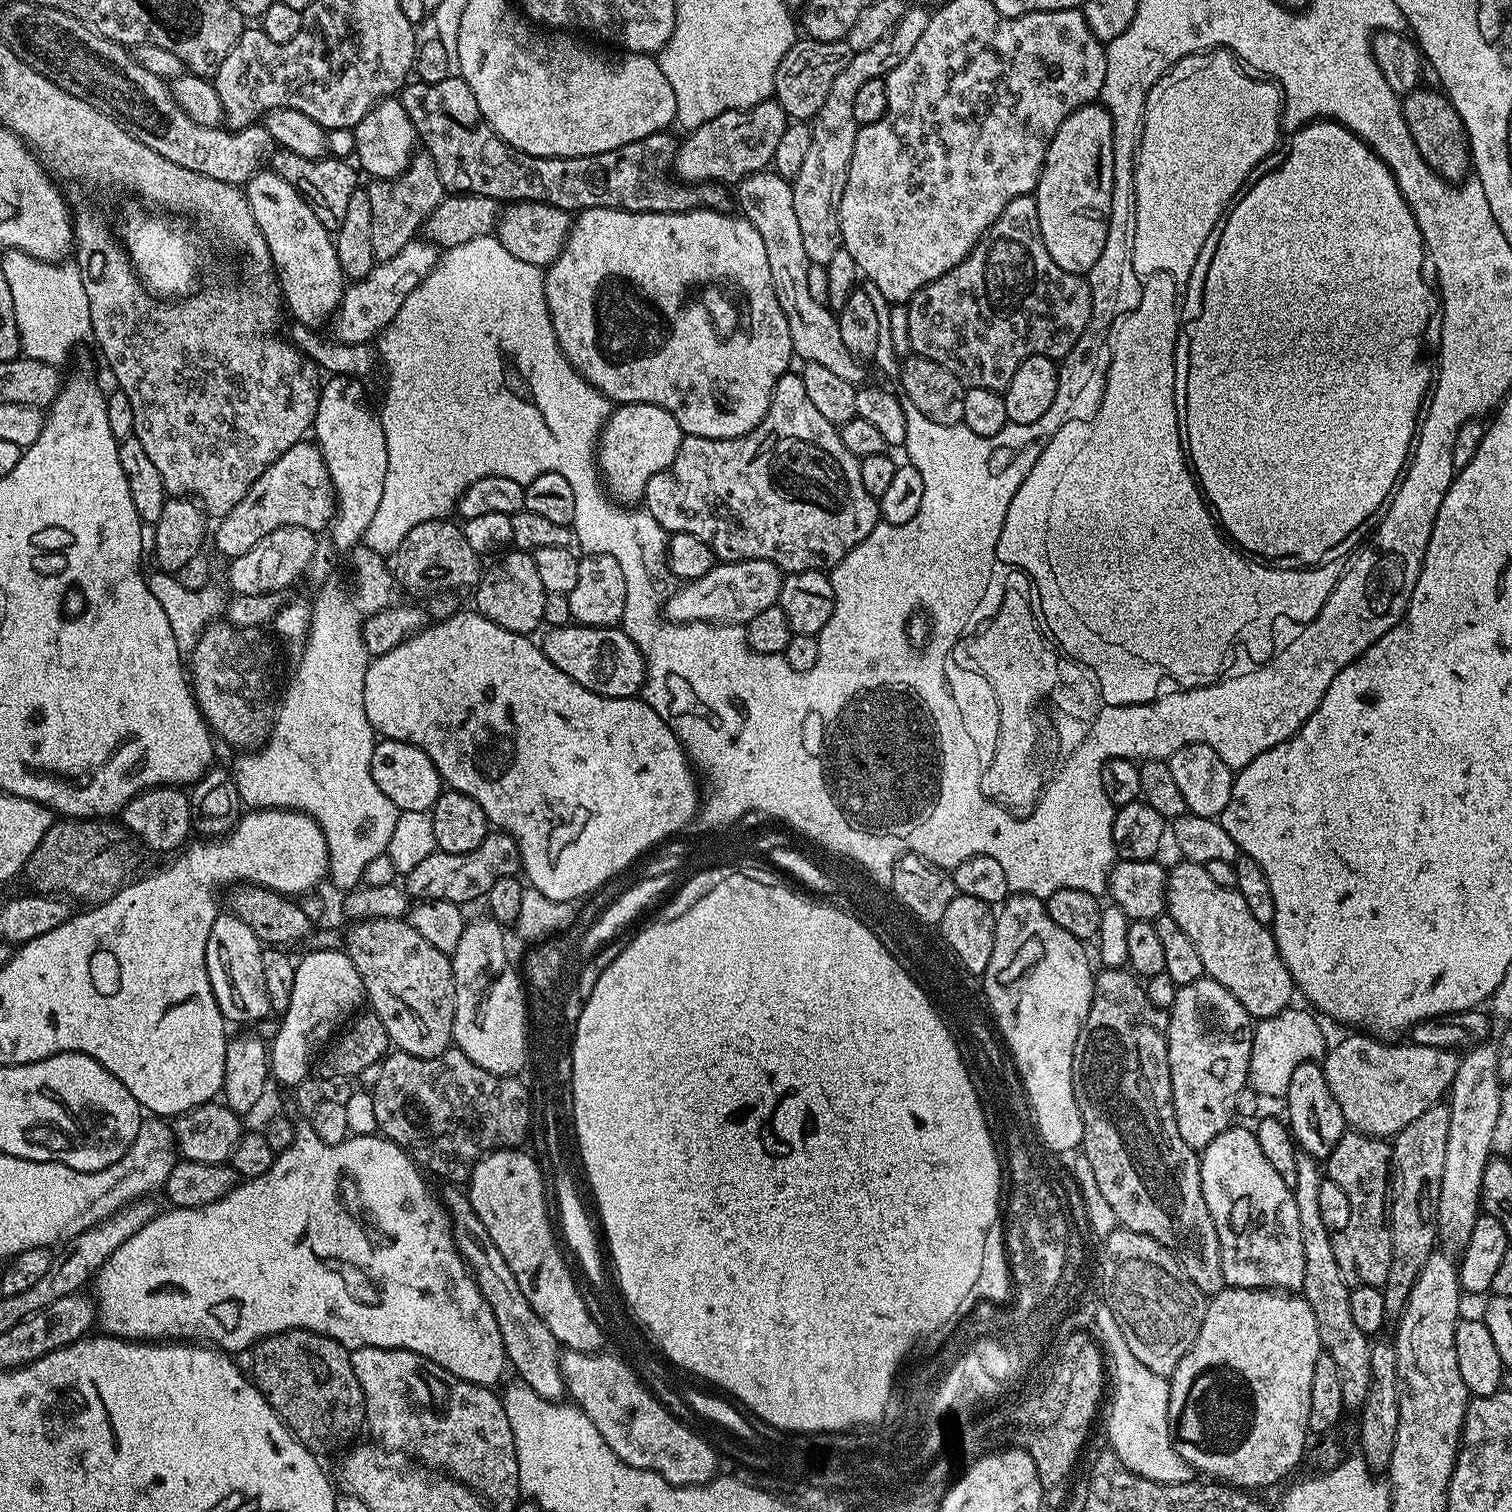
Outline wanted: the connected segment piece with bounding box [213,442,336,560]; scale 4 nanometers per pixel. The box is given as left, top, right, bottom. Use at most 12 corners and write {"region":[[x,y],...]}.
{"region":[[312,442],[290,446],[221,517],[233,560],[282,526],[323,533],[336,491]]}

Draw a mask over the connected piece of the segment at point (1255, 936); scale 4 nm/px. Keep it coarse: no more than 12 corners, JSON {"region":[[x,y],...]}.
{"region":[[1202,864],[1167,873],[1167,915],[1254,1018],[1293,1003],[1269,925]]}

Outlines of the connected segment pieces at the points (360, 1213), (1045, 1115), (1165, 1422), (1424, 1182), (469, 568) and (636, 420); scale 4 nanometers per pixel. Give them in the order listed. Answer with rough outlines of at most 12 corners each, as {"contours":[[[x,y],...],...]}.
{"contours":[[[311,1123],[96,1271],[99,1331],[290,1328],[495,1385],[416,1161]],[[1041,897],[996,912],[988,1004],[1035,1132],[1084,1143],[1074,1046],[1096,985]],[[1169,1379],[1116,1380],[1111,1451],[1134,1474],[1189,1483],[1172,1443]],[[1451,1111],[1396,1133],[1382,1286],[1399,1317],[1438,1244]],[[422,522],[390,560],[412,592],[471,589],[482,558],[463,527]],[[622,404],[596,463],[620,506],[644,499],[684,441],[662,406]]]}

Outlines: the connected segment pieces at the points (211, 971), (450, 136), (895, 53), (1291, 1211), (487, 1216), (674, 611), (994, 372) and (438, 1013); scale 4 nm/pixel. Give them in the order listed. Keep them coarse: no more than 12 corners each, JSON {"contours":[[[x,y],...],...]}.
{"contours":[[[217,915],[206,970],[225,1021],[267,1021],[264,948]],[[459,75],[398,96],[452,194],[579,214],[729,211],[670,173],[655,132],[593,156],[531,156]],[[928,25],[896,28],[853,52],[812,117],[791,181],[809,261],[838,254],[840,207],[858,125],[854,98],[887,77]],[[1251,1127],[1202,1149],[1229,1288],[1295,1293],[1290,1185]],[[487,1152],[468,1201],[556,1343],[599,1353],[537,1157]],[[713,563],[673,591],[673,624],[747,625],[777,607],[785,573]],[[1035,195],[907,301],[910,346],[1003,393],[1090,322]],[[407,919],[362,920],[346,951],[399,1051],[452,1044],[449,953]]]}

